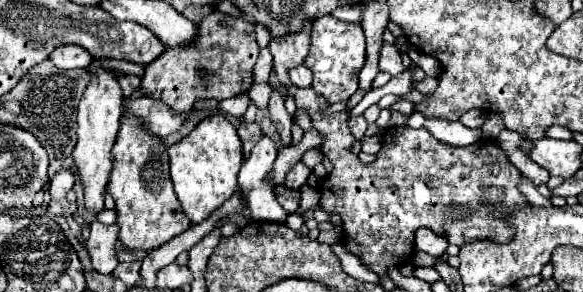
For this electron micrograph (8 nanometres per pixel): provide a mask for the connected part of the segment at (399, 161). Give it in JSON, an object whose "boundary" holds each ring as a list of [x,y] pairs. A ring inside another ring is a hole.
{"boundary":[[[303,20],[299,32],[273,38],[269,50],[273,54],[273,70],[285,88],[285,94],[295,98],[297,108],[307,110],[313,126],[325,136],[323,150],[335,168],[319,182],[321,208],[341,216],[345,250],[355,254],[361,264],[377,276],[387,276],[391,266],[401,266],[401,262],[411,258],[411,252],[415,250],[415,232],[419,228],[429,228],[455,246],[475,240],[511,240],[515,232],[511,224],[507,224],[507,216],[511,216],[515,208],[527,208],[529,202],[517,190],[521,172],[497,144],[479,140],[471,146],[455,148],[435,140],[425,128],[413,130],[409,126],[399,126],[383,132],[383,146],[371,164],[363,164],[358,155],[351,152],[351,142],[355,138],[349,132],[349,112],[327,114],[325,110],[329,104],[323,96],[317,96],[315,90],[295,88],[289,80],[289,70],[303,64],[309,52],[311,24],[313,20]],[[485,186],[499,186],[509,192],[509,198],[503,198],[501,216],[485,206]]]}

